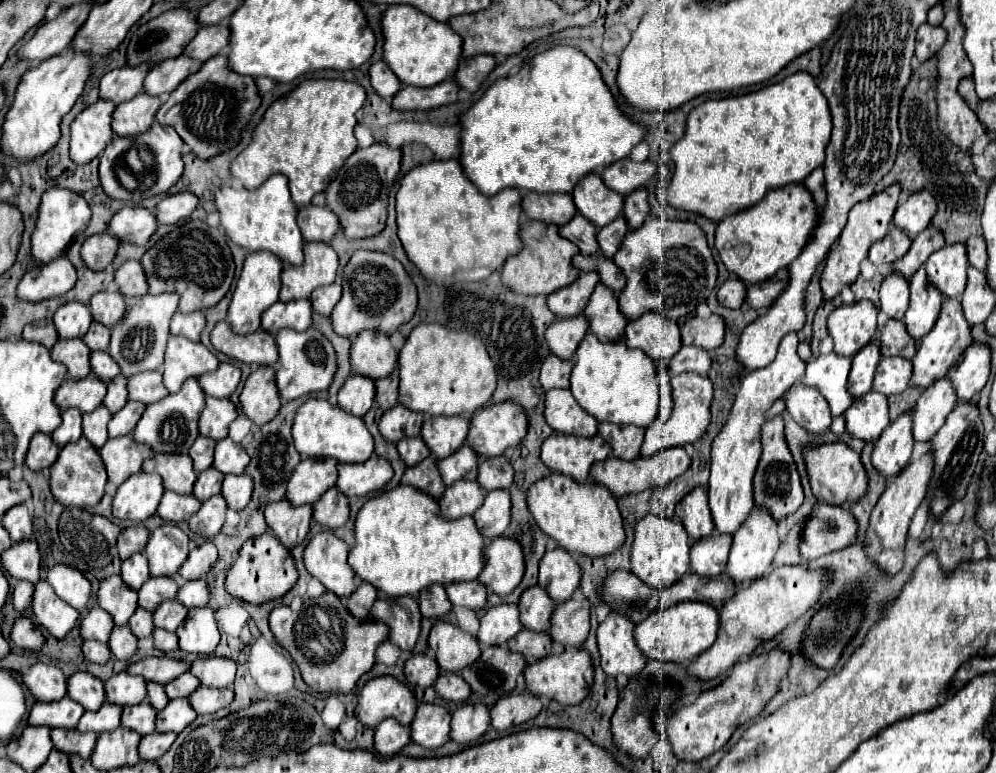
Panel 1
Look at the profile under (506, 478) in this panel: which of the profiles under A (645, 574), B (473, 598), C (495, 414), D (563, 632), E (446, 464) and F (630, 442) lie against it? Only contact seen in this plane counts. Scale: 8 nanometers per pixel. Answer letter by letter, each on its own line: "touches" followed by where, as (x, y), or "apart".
A: apart
B: apart
C: touches (491, 457)
D: apart
E: touches (477, 468)
F: apart

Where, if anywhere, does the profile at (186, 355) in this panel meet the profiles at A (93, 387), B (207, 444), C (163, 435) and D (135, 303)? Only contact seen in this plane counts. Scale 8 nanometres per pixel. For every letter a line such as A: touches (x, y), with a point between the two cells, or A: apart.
A: apart
B: apart
C: touches (183, 383)
D: touches (164, 352)

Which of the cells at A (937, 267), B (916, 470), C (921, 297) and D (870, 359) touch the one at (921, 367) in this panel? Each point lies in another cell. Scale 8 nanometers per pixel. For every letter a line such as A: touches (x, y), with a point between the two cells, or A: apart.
A: touches (952, 298)
B: apart
C: touches (934, 322)
D: apart

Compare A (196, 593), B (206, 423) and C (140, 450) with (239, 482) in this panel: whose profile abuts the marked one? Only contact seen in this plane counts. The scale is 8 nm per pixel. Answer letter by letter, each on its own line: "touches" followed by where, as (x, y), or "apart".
A: apart
B: apart
C: apart

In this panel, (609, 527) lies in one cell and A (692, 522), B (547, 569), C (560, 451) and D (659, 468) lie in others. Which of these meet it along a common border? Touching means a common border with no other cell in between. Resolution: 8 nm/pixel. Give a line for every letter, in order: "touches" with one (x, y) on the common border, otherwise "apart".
A: apart
B: touches (566, 550)
C: touches (570, 477)
D: touches (604, 486)

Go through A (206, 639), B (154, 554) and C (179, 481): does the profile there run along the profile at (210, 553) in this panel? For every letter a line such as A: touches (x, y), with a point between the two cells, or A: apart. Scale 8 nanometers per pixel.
A: apart
B: touches (183, 561)
C: apart

